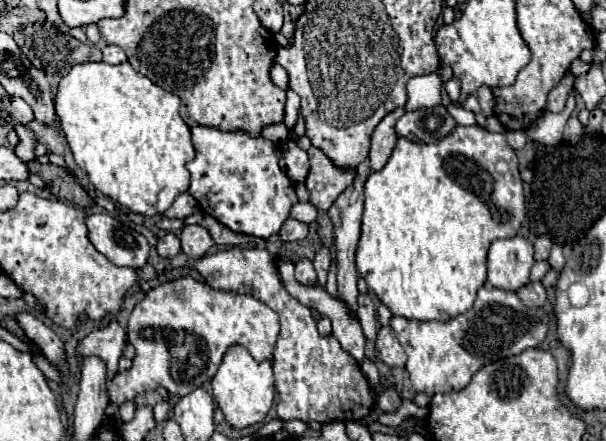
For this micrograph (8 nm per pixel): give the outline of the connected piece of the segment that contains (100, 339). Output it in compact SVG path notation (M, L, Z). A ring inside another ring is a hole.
M112 319L106 327L94 329L84 339L80 339L76 355L82 359L90 355L100 357L106 363L106 377L112 379L116 375L124 343L126 343L126 331L120 327L118 321Z

